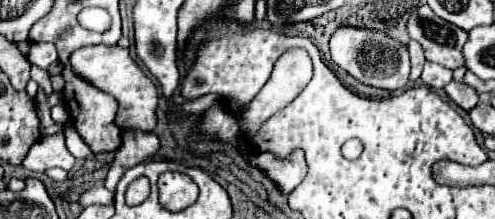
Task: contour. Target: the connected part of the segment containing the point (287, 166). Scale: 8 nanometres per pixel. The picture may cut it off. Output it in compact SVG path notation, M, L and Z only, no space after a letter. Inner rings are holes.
M295 149L285 159L279 159L271 153L253 153L251 163L263 169L283 193L291 193L307 174L305 155L299 149Z

